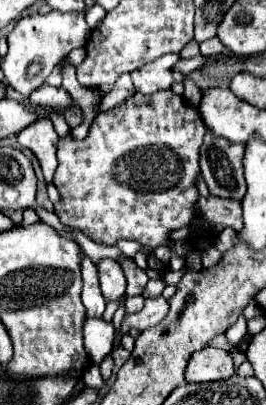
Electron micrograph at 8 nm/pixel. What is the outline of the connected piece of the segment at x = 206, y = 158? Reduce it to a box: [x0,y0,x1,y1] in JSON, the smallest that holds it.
[201,130,247,200]

